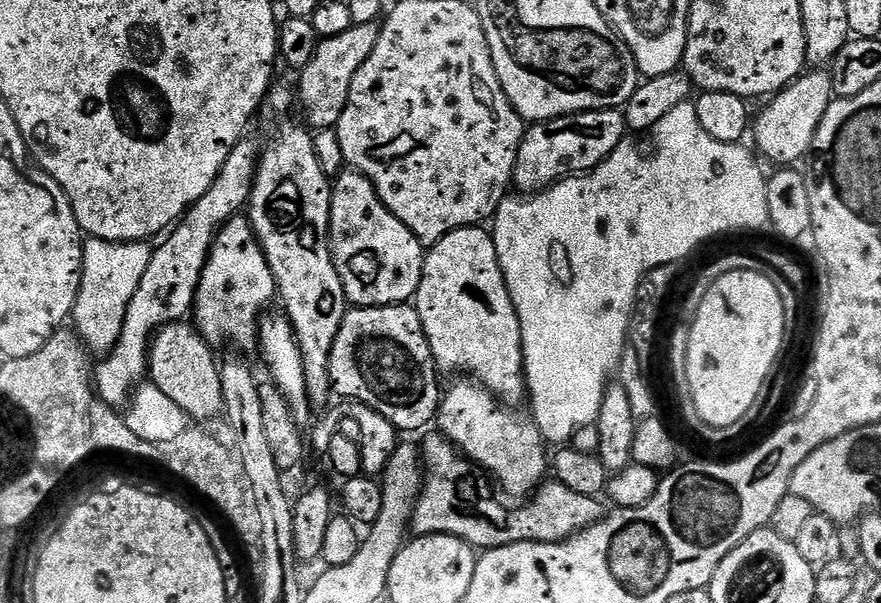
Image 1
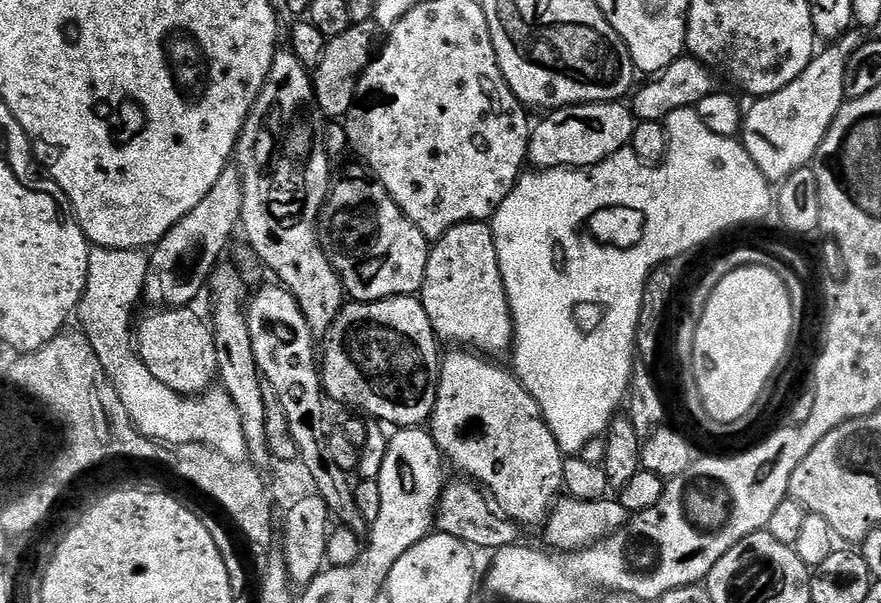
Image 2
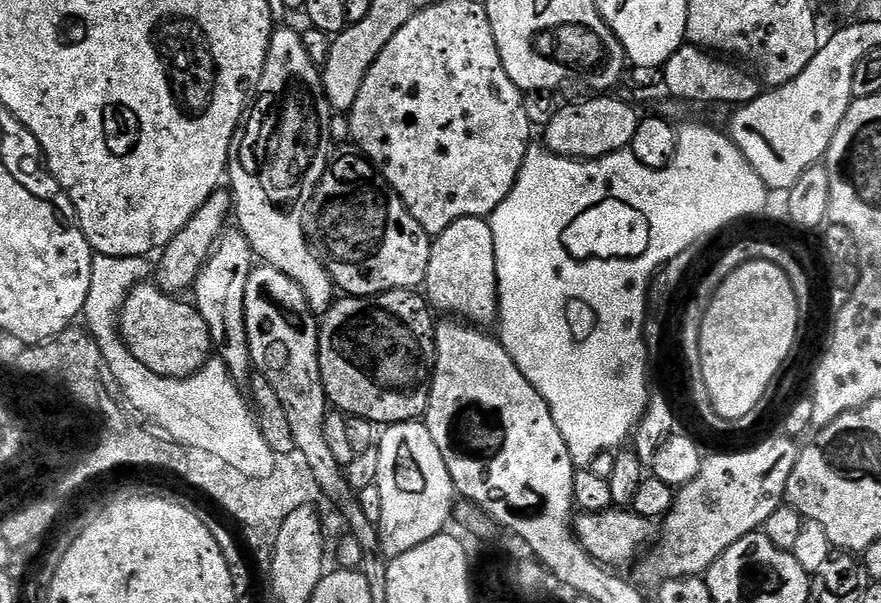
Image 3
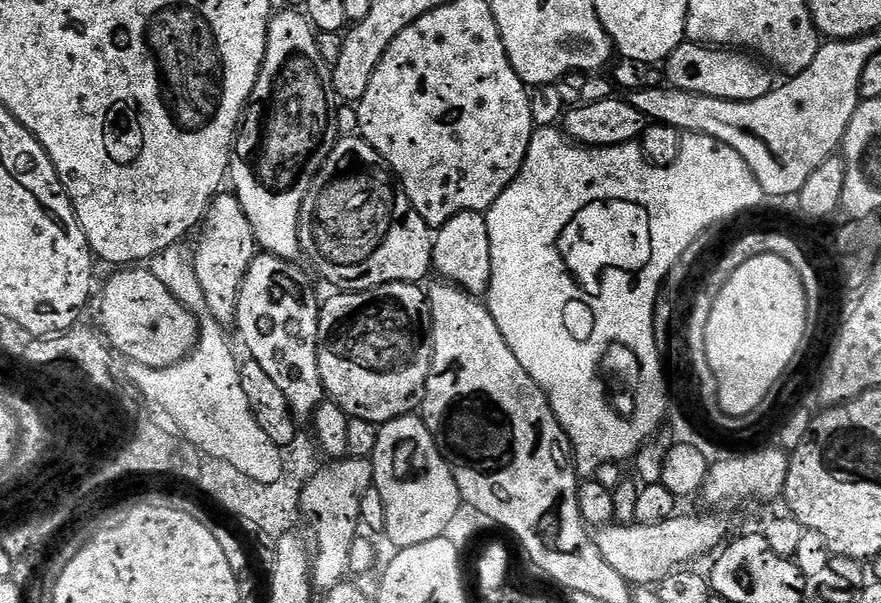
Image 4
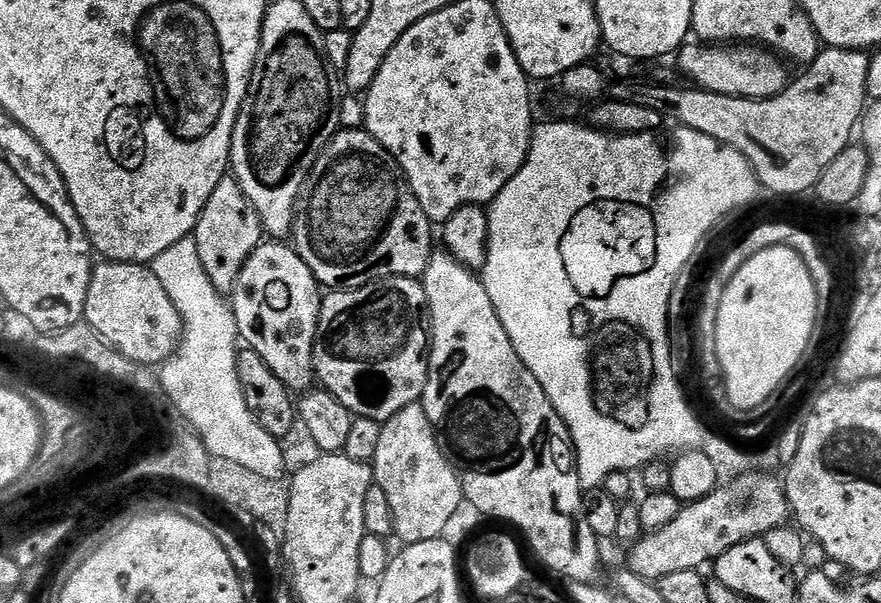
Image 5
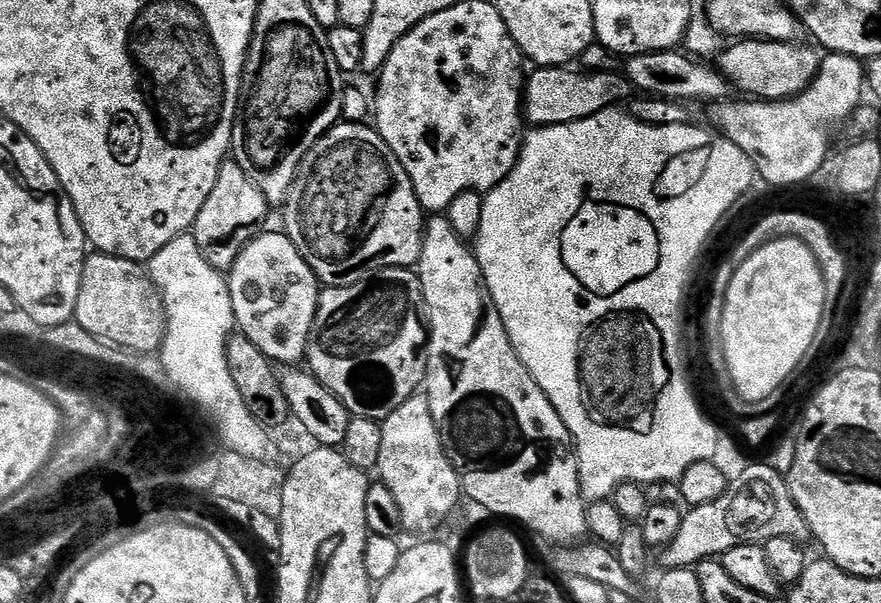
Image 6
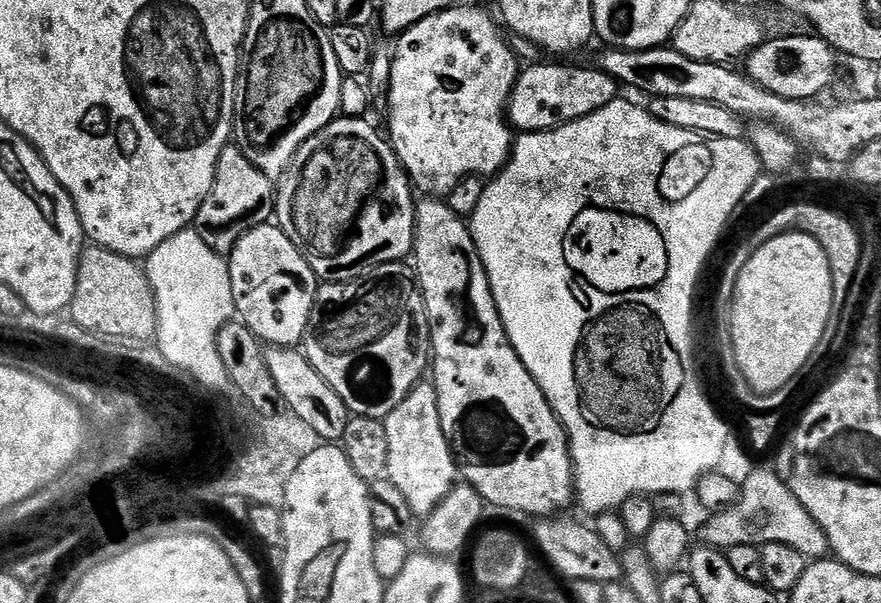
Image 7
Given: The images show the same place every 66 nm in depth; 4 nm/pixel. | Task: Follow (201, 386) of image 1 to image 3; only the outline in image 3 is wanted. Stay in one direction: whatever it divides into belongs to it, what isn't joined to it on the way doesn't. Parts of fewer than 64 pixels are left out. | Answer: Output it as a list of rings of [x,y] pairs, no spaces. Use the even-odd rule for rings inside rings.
[[[155,282],[134,285],[121,308],[119,333],[139,363],[158,375],[186,379],[213,355],[210,330],[195,303],[163,292]]]

